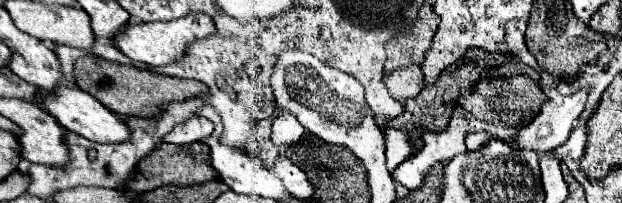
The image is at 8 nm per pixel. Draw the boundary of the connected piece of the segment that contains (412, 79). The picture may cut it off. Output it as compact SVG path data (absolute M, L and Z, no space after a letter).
M417 64L405 66L405 68L397 68L389 74L383 74L383 82L389 88L391 96L399 102L407 100L407 98L415 98L421 90L423 90L423 72Z

